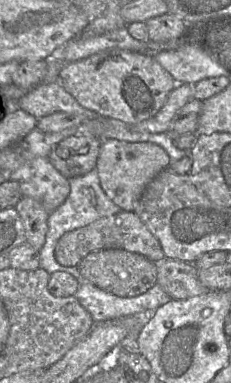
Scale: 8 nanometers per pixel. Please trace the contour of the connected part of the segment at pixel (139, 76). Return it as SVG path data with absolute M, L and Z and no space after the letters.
M117 48L65 63L59 80L82 107L128 125L153 117L177 85L173 76L151 54Z

